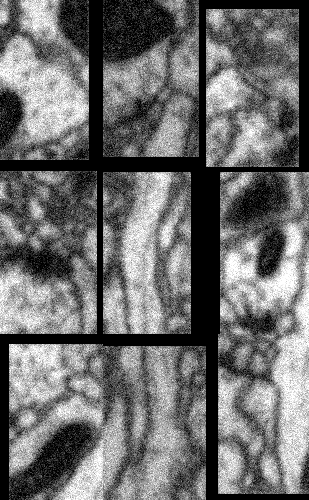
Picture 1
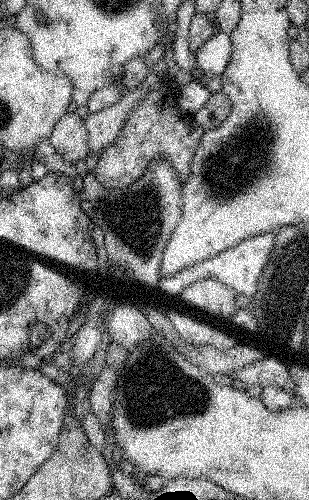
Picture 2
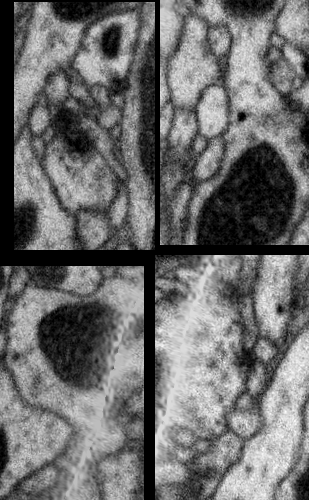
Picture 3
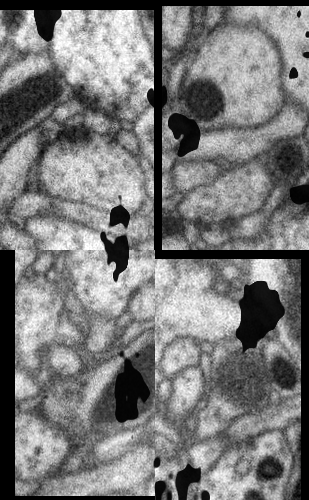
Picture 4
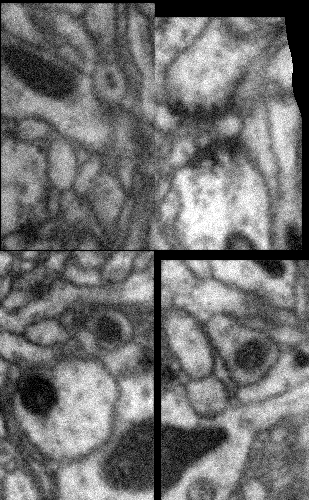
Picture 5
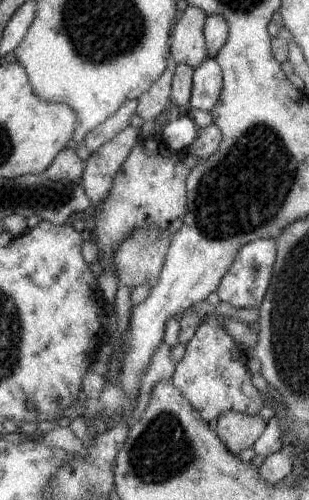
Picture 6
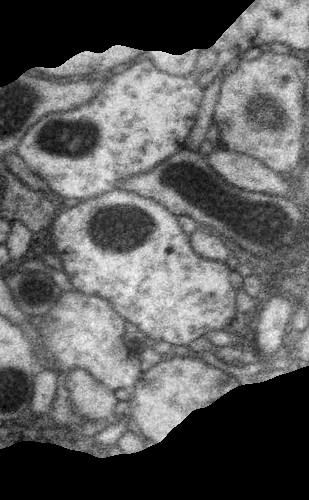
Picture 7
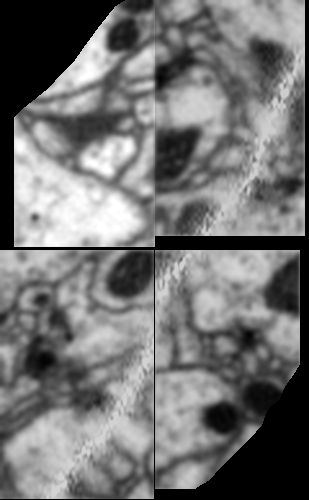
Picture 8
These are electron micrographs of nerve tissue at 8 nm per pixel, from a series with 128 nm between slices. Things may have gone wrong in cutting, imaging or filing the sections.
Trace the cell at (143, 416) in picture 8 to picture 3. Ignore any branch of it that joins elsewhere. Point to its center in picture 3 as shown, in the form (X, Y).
(84, 358)

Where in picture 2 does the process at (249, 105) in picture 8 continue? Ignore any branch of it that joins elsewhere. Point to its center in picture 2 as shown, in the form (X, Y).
(126, 324)

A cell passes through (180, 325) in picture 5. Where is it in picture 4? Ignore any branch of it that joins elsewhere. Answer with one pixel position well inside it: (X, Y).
(186, 386)

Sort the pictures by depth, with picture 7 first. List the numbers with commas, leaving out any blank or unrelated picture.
7, 4, 5, 1, 3, 6, 2, 8

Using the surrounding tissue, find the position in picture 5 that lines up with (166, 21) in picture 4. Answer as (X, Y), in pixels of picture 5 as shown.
(21, 486)

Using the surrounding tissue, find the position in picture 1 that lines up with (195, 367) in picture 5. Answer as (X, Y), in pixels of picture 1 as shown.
(180, 110)

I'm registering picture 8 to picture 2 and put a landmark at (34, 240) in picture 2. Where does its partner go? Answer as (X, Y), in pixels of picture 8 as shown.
(250, 294)

